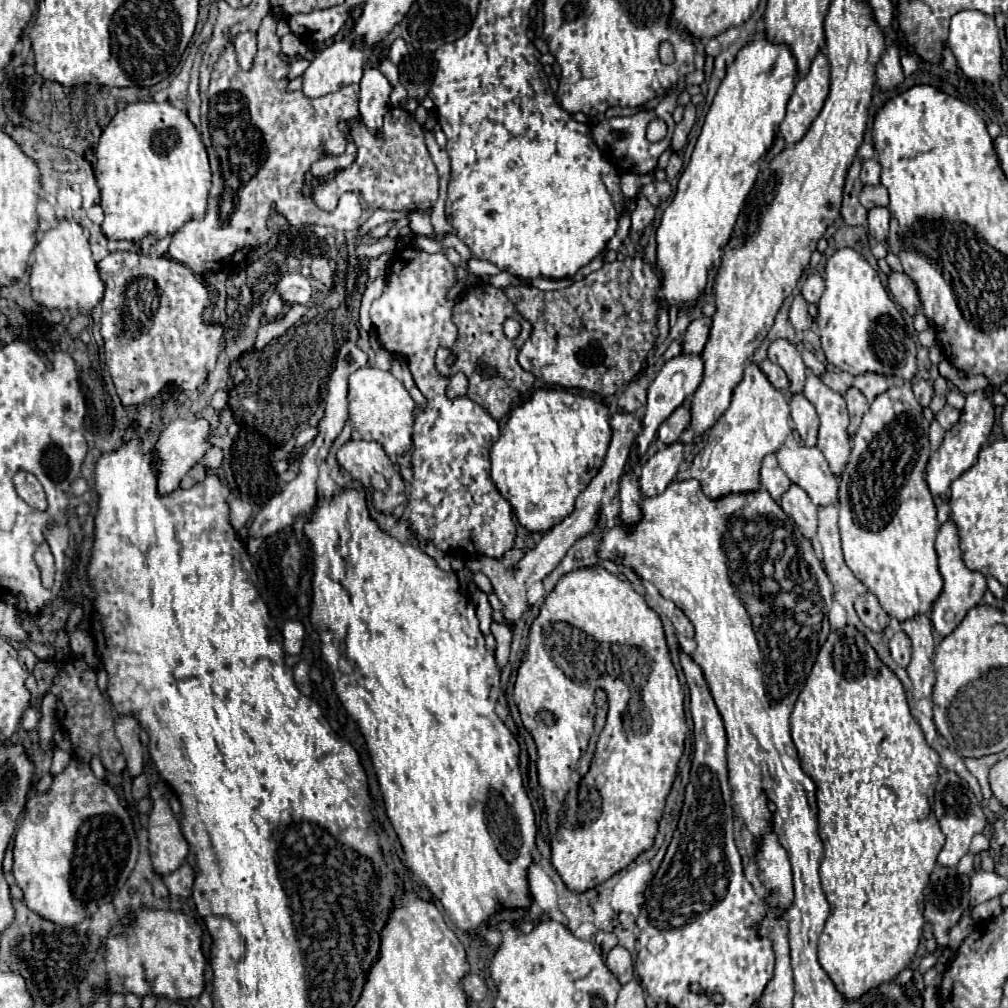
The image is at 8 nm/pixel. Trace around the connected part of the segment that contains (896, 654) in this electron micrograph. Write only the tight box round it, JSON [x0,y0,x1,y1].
[890,631,912,667]

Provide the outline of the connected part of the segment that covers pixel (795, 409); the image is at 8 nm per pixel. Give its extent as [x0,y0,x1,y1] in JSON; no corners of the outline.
[790,393,818,447]

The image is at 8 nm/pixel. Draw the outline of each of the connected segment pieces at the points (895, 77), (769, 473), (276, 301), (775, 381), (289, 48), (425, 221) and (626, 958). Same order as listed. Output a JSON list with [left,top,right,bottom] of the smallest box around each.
[[876,43,904,89],[760,455,790,501],[264,291,282,319],[760,359,788,391],[282,33,308,59],[408,213,434,235],[606,945,634,985]]

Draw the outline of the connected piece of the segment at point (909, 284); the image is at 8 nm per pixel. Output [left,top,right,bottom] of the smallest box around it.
[888,271,920,317]

